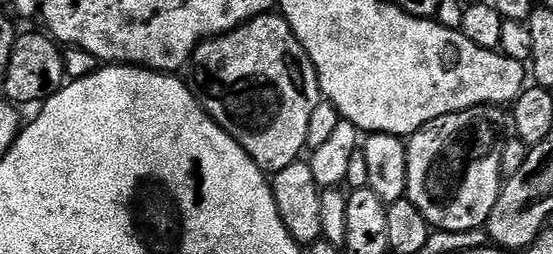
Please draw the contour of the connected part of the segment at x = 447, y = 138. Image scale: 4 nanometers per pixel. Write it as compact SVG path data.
M489 105L487 107L471 107L465 111L459 111L453 115L444 115L440 119L430 121L420 131L415 131L407 140L408 154L408 187L406 197L421 211L429 227L437 231L469 231L475 227L483 228L487 224L490 213L500 196L502 186L502 153L506 142L504 135L504 123L506 127L506 111L503 106Z

